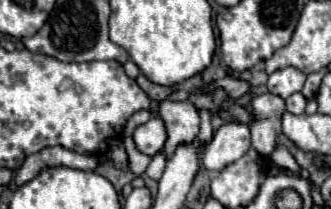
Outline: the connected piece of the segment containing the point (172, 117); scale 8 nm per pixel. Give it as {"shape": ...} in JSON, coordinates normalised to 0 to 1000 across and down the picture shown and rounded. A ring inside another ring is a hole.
{"shape":[[[574,478],[556,488],[459,488],[453,536],[471,545],[502,612],[502,689],[489,737],[526,737],[544,689],[580,689],[604,622],[604,555]]]}

